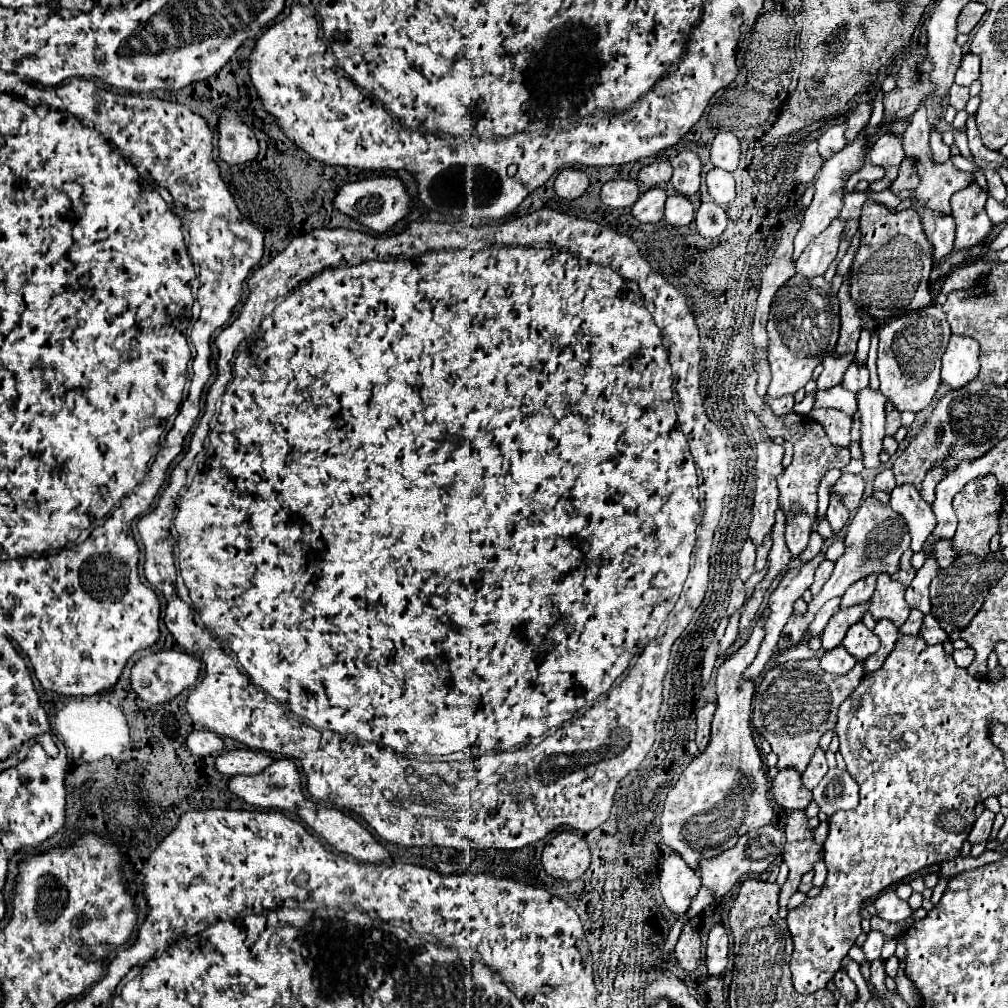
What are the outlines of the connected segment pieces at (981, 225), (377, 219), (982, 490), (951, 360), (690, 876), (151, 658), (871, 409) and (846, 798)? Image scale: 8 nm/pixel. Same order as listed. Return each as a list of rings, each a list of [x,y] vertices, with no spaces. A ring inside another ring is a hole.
[[[975,181],[951,197],[951,213],[955,215],[955,249],[965,249],[981,243],[991,231],[993,223],[985,213],[987,191]]]
[[[371,177],[371,179],[347,183],[337,191],[337,195],[333,199],[335,199],[333,201],[335,207],[341,213],[345,213],[353,221],[357,221],[377,233],[389,231],[399,219],[403,219],[409,213],[409,197],[407,197],[403,183],[397,177]]]
[[[995,475],[973,479],[955,495],[953,507],[959,517],[959,525],[957,525],[957,533],[951,539],[951,543],[953,543],[953,549],[957,551],[957,557],[965,553],[985,557],[989,553],[989,541],[999,531],[999,515],[1003,511],[1003,503],[1005,503],[1005,491],[999,489]]]
[[[951,337],[943,353],[941,379],[951,389],[961,389],[979,373],[979,343],[971,337]]]
[[[671,851],[661,859],[659,887],[665,905],[679,917],[689,909],[689,903],[697,895],[701,881],[697,871],[691,869],[681,855]]]
[[[163,649],[163,651],[155,651],[149,653],[145,657],[141,657],[133,667],[131,667],[131,687],[133,691],[147,703],[163,703],[173,699],[175,695],[179,695],[183,689],[191,687],[199,675],[201,669],[201,661],[195,659],[193,655],[185,653],[185,651],[177,651],[177,649]]]
[[[871,387],[859,391],[859,413],[861,413],[861,449],[865,453],[863,463],[867,469],[879,467],[881,441],[885,437],[885,403],[887,399]]]
[[[833,767],[813,789],[813,799],[827,815],[833,815],[839,809],[855,809],[859,801],[857,783],[847,771]]]

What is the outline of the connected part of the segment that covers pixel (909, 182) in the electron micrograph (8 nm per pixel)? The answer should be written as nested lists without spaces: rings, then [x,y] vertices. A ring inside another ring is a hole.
[[[905,157],[901,167],[899,167],[899,177],[893,181],[891,191],[899,193],[901,189],[909,189],[913,191],[919,185],[919,175],[917,175],[917,161]]]

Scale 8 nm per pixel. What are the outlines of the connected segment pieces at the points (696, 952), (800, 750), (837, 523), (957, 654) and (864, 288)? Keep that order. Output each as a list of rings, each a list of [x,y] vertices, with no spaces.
[[[687,923],[681,931],[681,937],[675,945],[675,957],[677,963],[685,969],[685,971],[693,971],[699,965],[699,957],[701,957],[701,943],[699,943],[699,935],[697,931]]]
[[[819,659],[789,661],[777,667],[775,689],[763,689],[763,709],[753,713],[755,729],[771,743],[771,749],[777,753],[777,767],[797,767],[805,771],[819,739],[825,731],[835,729],[837,709],[843,699],[855,689],[859,679],[865,675],[863,661],[857,661],[847,675],[829,675],[819,667]]]
[[[831,491],[831,497],[829,497],[829,509],[827,509],[827,521],[829,521],[831,529],[833,529],[833,533],[839,533],[839,531],[845,527],[847,519],[849,519],[847,507],[845,507],[843,501],[839,499],[839,495]]]
[[[971,647],[959,650],[955,649],[952,653],[952,656],[959,667],[967,667],[967,665],[973,661],[973,657],[975,657],[975,651],[973,651]]]
[[[865,201],[859,217],[861,243],[847,273],[849,293],[857,307],[871,307],[871,317],[893,319],[907,311],[931,303],[929,273],[933,267],[933,249],[923,233],[915,209],[889,211],[885,205]]]

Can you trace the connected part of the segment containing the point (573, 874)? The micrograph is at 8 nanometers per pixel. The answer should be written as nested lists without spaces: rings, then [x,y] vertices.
[[[557,831],[543,849],[541,861],[551,877],[573,881],[587,871],[591,855],[583,837],[571,831]]]

